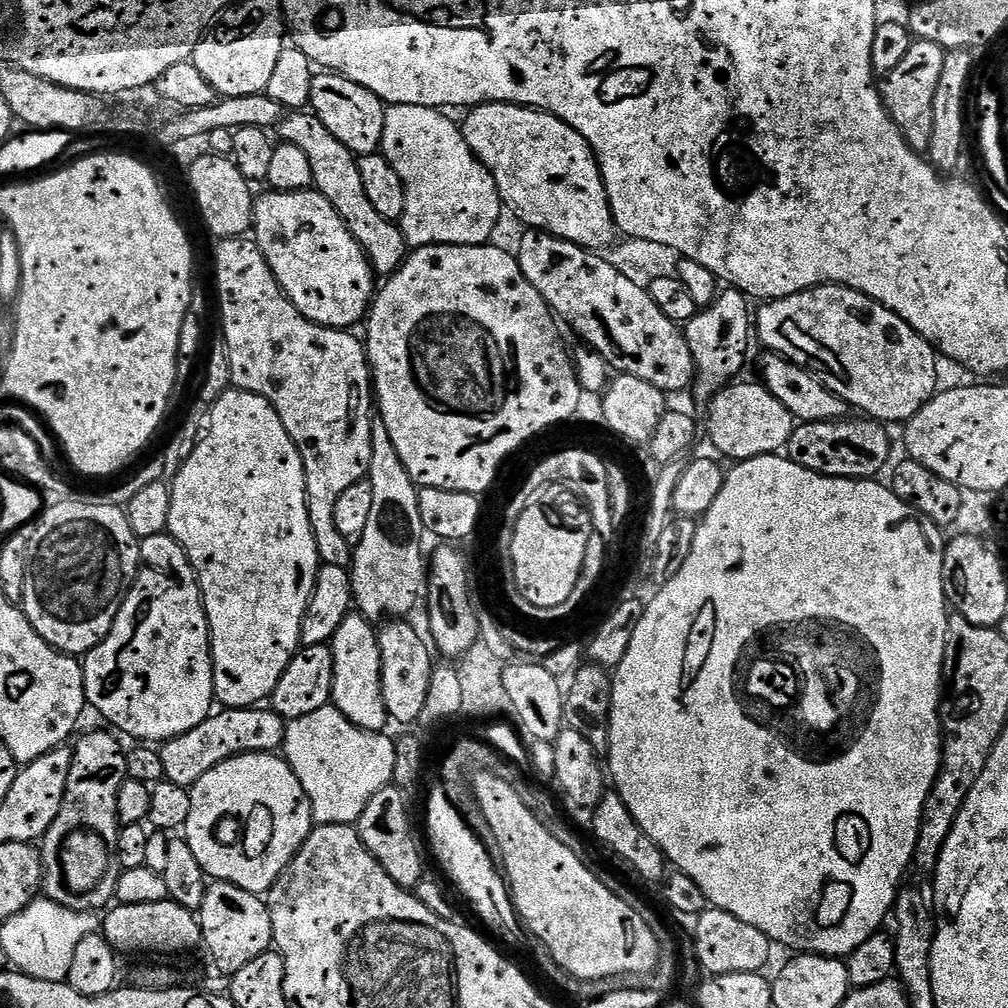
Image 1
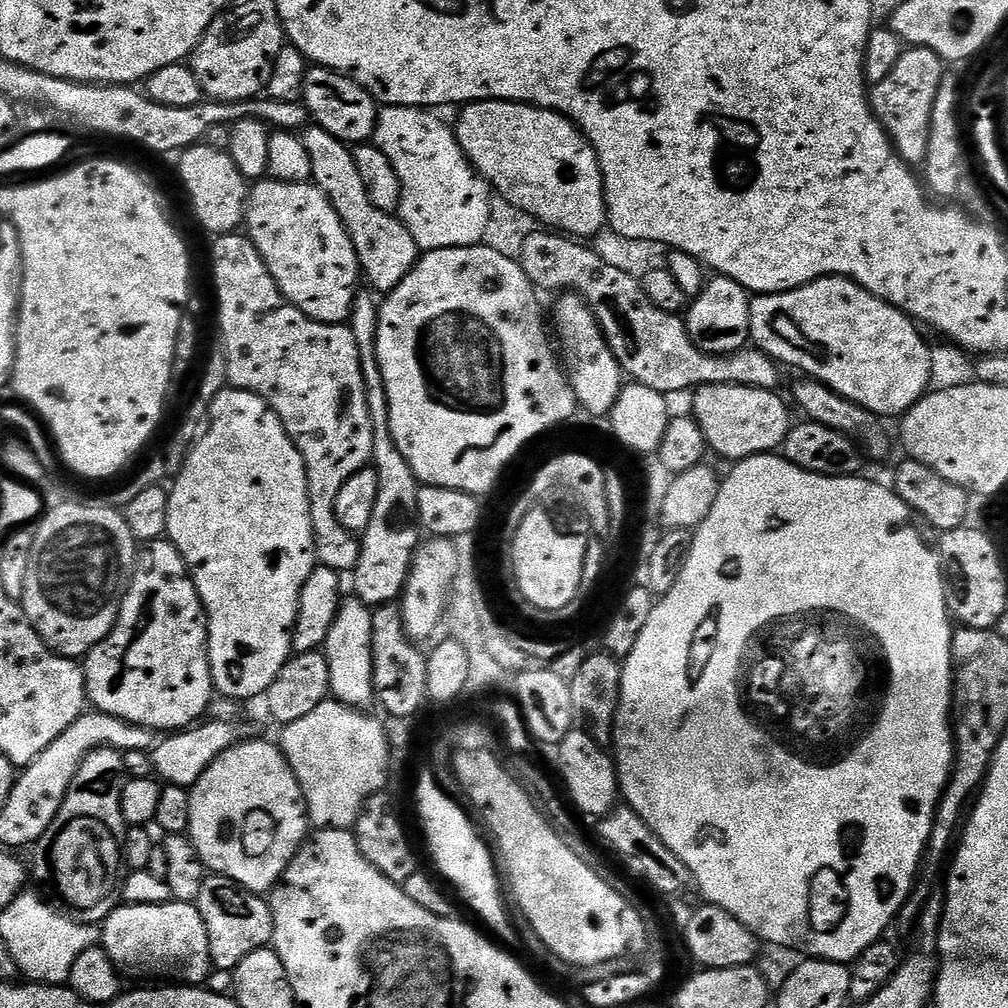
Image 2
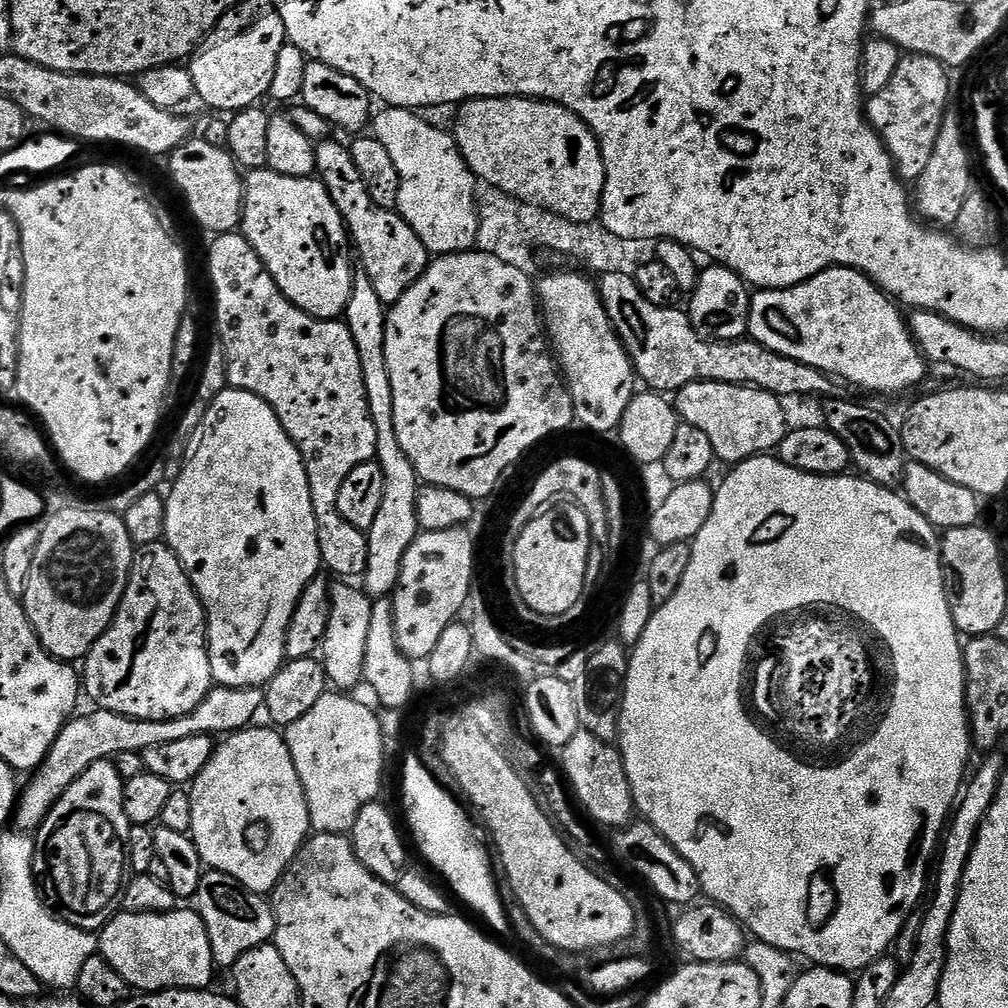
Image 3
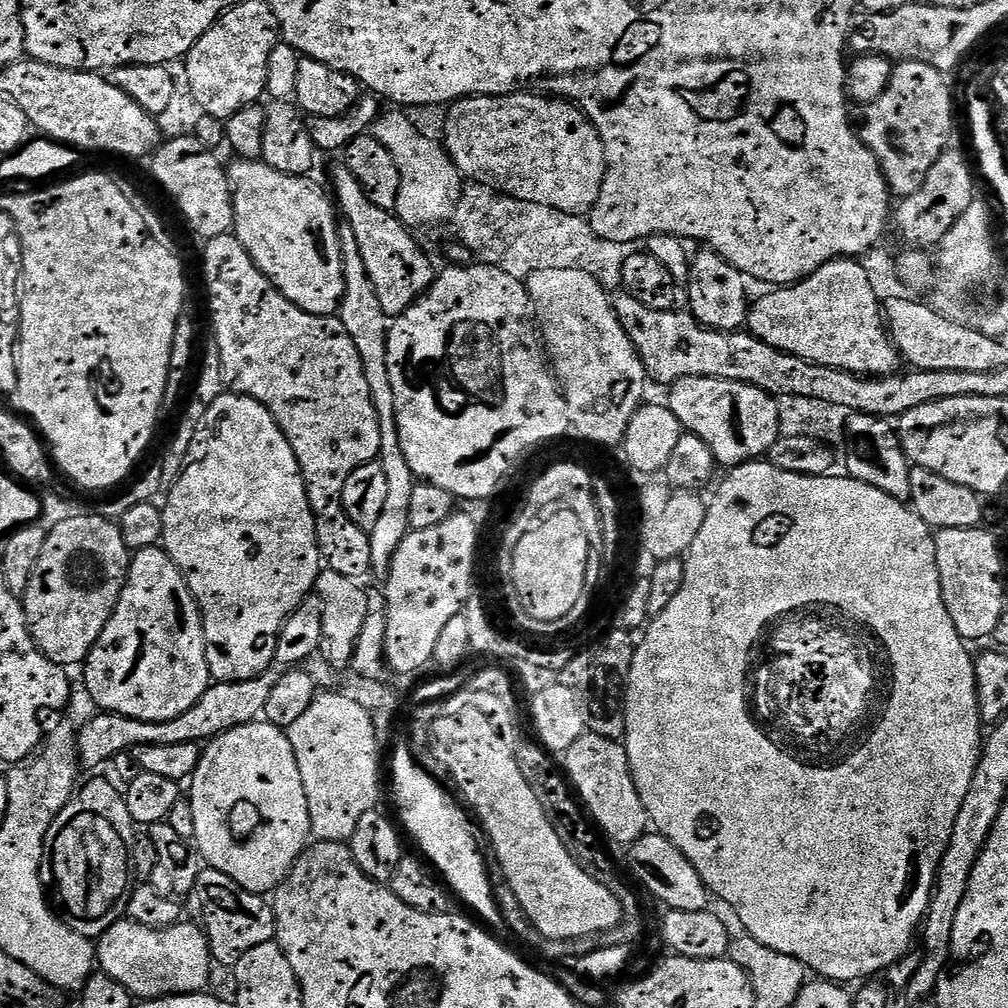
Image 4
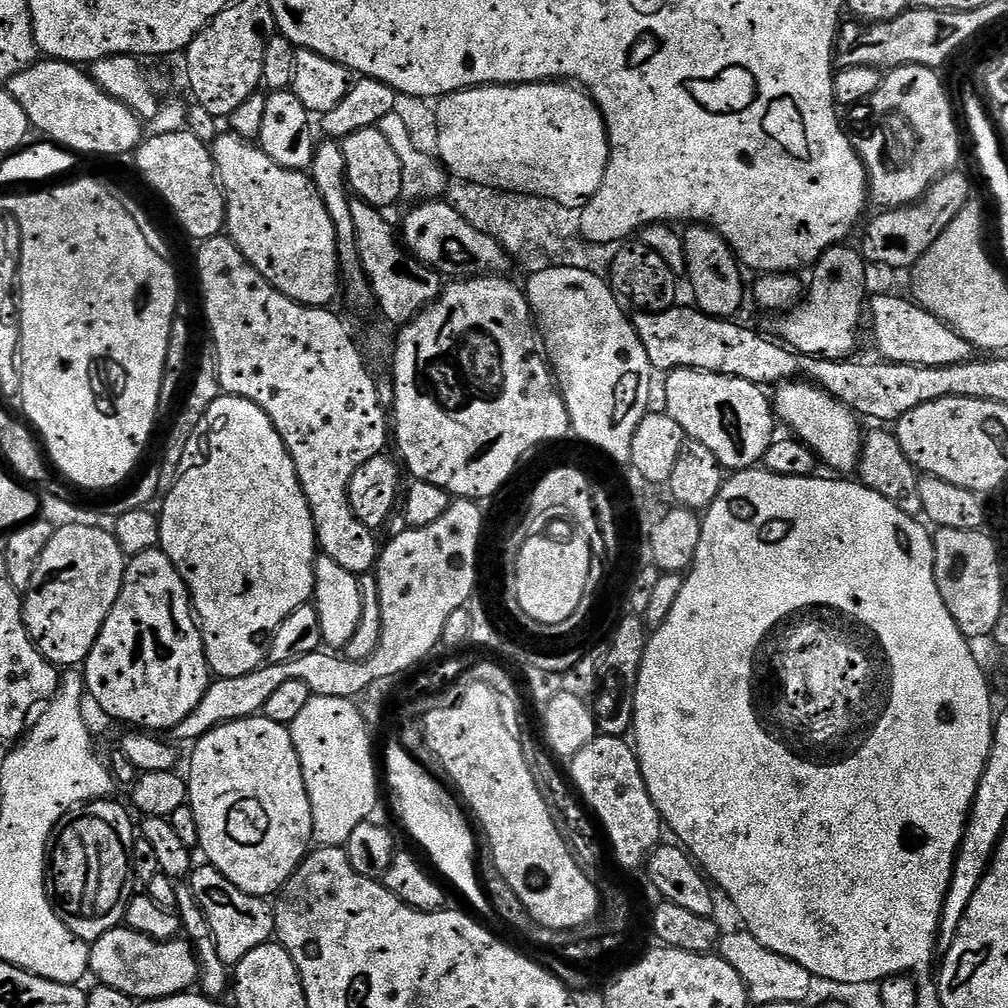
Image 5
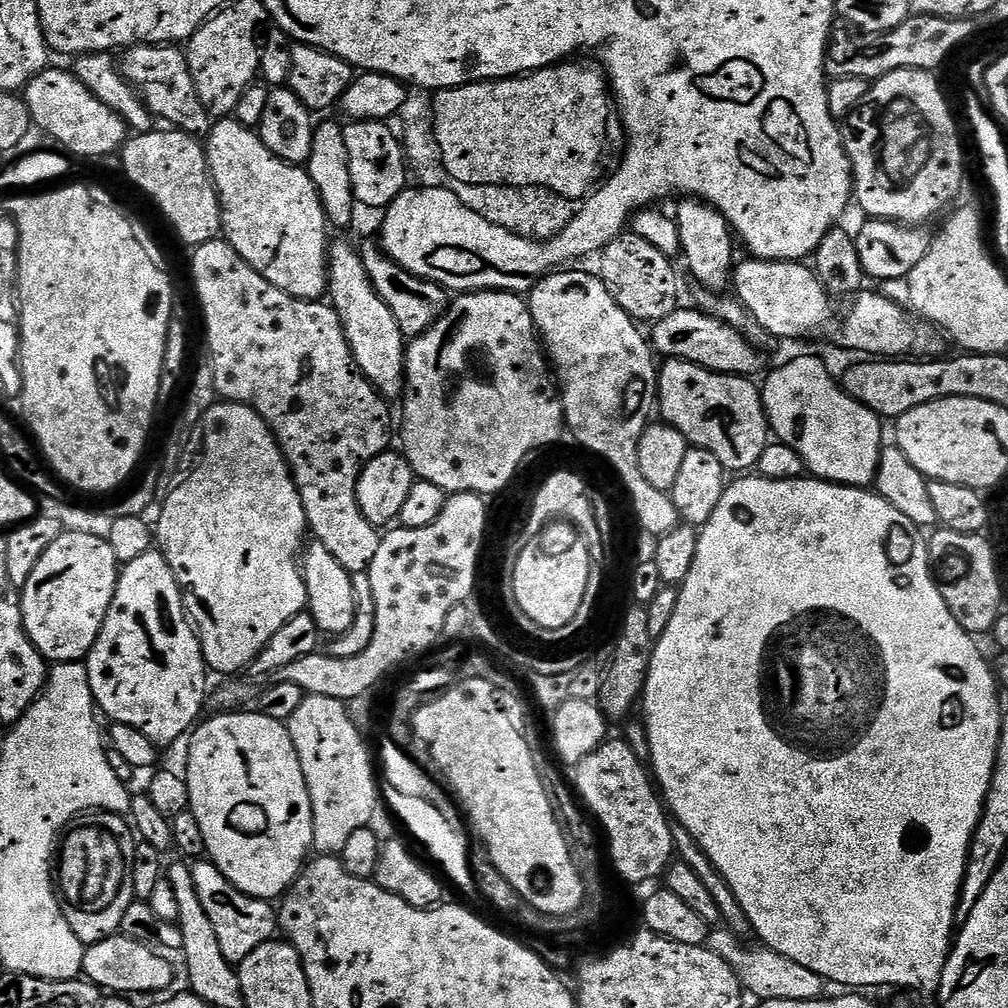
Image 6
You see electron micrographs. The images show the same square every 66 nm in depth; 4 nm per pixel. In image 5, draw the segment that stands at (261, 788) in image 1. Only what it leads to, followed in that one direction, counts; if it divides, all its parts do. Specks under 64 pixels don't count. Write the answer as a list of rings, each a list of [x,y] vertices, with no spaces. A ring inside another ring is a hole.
[[[261,714],[218,726],[195,741],[191,748],[192,765],[186,771],[187,807],[194,810],[194,822],[198,822],[199,851],[204,851],[208,859],[205,861],[234,882],[238,890],[251,896],[275,897],[313,843],[312,807],[291,731]]]

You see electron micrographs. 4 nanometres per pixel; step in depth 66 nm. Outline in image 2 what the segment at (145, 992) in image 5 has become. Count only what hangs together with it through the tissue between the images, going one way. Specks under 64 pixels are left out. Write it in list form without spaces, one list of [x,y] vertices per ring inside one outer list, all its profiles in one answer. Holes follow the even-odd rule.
[[[171,899],[154,906],[121,903],[113,907],[100,928],[100,944],[117,969],[128,971],[132,976],[161,976],[164,982],[200,986],[205,983],[208,972],[213,971],[206,922],[202,922],[196,904],[181,900]]]

